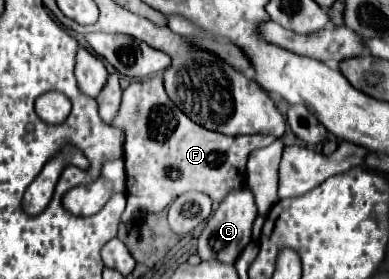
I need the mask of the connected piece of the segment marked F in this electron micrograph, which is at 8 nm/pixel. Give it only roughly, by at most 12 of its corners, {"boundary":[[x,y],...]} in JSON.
{"boundary":[[133,81],[127,207],[159,213],[183,191],[221,203],[271,135],[193,123],[163,85]]}

